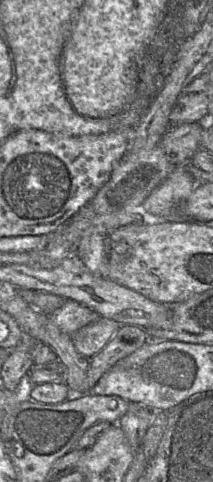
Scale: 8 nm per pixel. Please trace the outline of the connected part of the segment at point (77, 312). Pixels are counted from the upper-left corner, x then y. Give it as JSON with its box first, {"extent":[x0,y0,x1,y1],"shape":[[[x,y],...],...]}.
{"extent":[46,299,100,336],"shape":[[[71,299],[65,300],[60,308],[46,315],[62,332],[69,336],[100,318],[97,312]]]}

